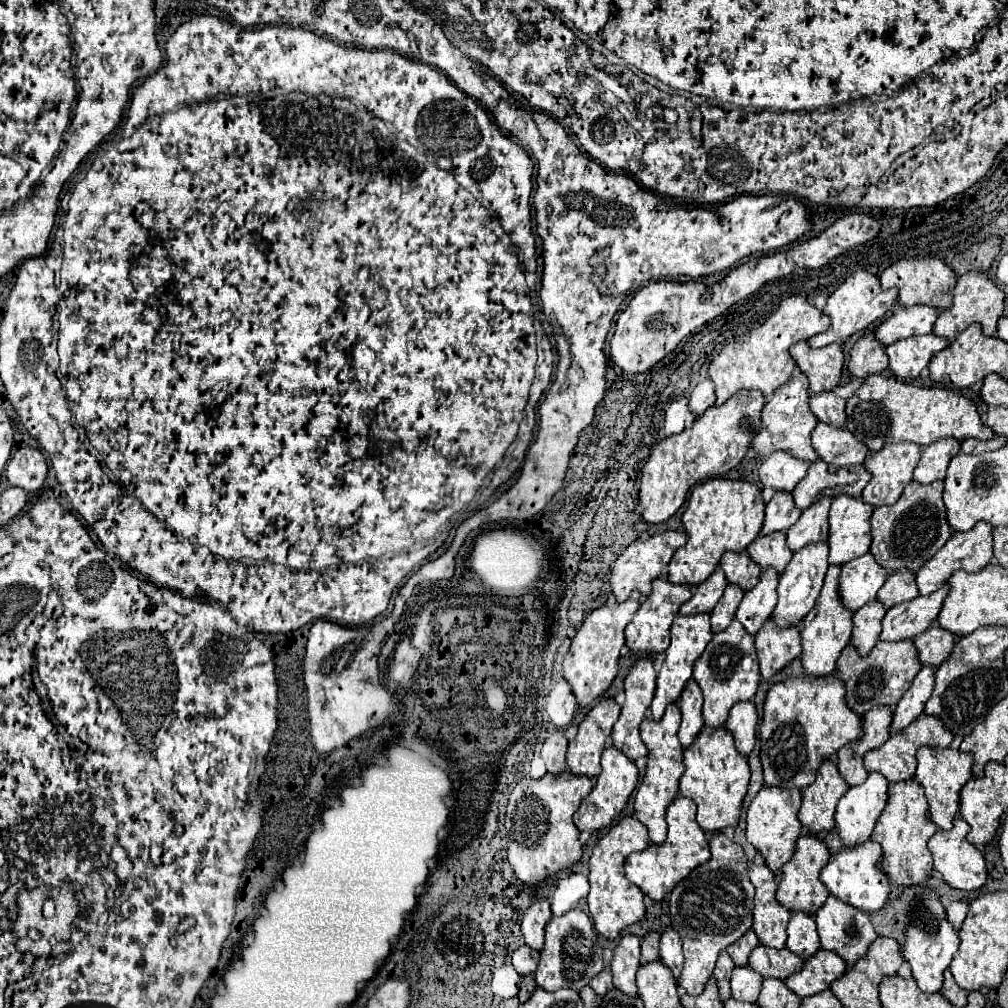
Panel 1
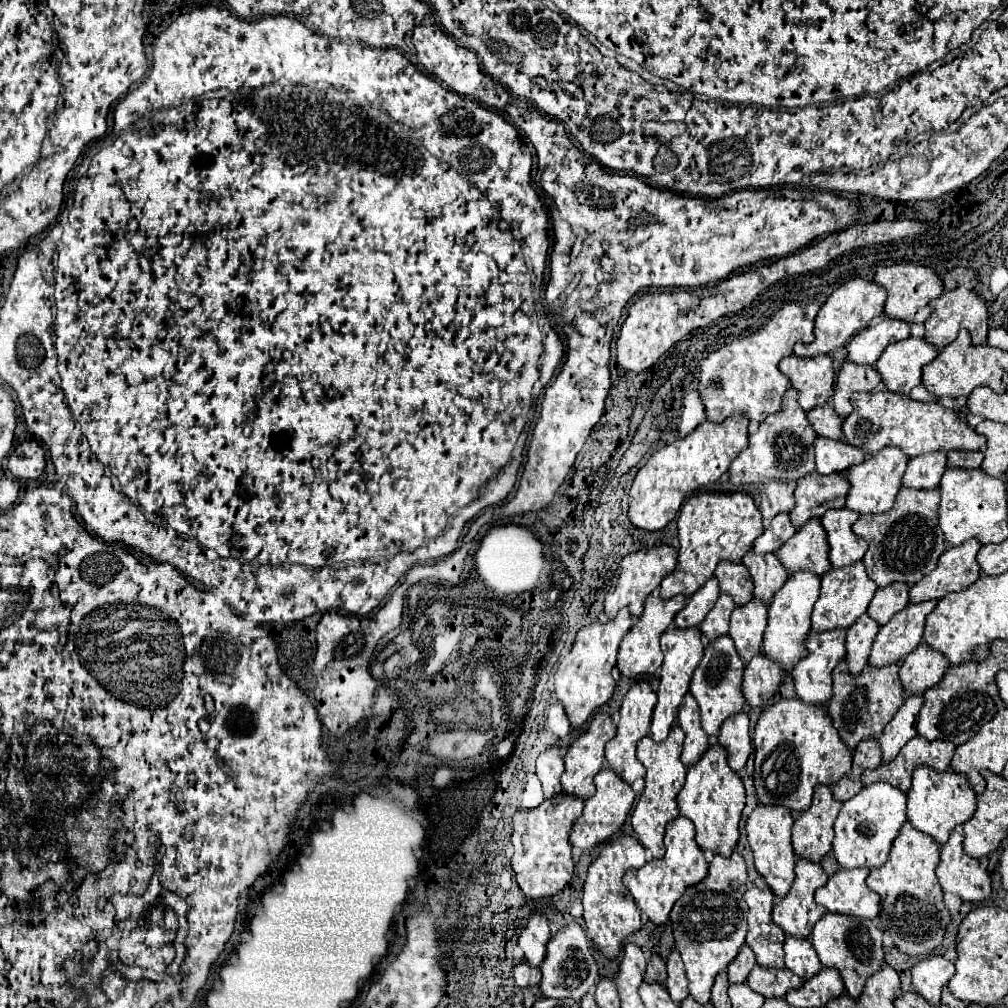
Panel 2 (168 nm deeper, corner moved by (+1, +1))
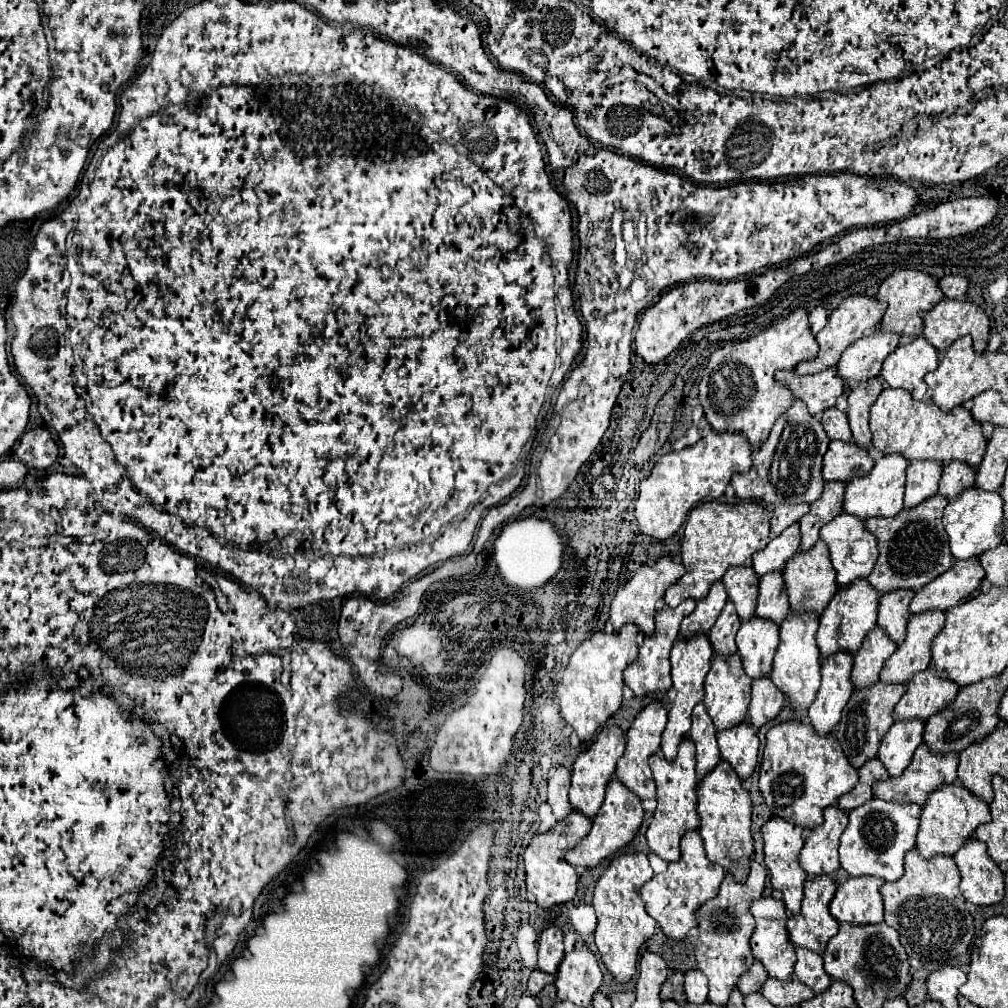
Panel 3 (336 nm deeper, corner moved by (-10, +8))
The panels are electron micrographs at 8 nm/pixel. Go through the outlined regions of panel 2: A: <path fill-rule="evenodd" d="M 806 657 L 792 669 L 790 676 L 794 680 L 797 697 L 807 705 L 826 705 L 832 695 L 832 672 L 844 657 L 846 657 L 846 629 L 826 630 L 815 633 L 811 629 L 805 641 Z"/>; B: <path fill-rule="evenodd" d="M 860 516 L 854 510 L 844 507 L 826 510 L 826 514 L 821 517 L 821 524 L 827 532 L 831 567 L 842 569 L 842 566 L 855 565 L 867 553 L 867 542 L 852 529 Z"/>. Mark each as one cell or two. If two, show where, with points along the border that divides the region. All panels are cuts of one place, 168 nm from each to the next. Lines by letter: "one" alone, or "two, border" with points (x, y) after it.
A: one
B: one

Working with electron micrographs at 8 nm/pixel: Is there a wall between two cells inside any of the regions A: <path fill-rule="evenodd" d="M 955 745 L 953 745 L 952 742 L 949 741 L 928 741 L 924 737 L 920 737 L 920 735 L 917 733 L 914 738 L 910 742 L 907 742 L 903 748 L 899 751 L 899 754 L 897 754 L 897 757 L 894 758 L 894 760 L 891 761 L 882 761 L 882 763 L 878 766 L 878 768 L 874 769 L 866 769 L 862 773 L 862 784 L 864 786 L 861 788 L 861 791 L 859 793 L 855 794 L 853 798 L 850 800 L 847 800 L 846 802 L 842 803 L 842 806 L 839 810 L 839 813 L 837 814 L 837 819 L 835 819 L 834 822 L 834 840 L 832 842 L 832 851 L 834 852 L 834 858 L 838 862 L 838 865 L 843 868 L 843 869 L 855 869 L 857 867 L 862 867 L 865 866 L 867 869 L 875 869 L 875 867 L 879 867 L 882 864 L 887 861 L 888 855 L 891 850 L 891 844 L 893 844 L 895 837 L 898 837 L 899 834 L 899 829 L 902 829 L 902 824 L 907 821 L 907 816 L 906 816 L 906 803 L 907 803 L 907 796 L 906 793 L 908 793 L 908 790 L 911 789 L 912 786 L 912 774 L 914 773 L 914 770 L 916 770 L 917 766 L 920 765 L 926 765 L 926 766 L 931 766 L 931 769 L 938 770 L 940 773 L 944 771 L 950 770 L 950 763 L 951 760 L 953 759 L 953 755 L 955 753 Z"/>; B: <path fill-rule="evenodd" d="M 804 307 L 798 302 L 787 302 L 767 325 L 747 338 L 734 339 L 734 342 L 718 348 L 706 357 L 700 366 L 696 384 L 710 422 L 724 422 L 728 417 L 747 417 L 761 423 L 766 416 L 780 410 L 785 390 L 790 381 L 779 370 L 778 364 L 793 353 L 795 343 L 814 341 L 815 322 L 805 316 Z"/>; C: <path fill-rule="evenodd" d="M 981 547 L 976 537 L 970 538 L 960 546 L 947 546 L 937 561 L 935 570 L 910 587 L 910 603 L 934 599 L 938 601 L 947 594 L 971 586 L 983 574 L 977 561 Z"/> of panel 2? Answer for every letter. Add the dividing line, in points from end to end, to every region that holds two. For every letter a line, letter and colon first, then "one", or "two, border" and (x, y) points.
A: two, border (864, 785), (878, 780), (887, 781), (905, 793)
B: one
C: one

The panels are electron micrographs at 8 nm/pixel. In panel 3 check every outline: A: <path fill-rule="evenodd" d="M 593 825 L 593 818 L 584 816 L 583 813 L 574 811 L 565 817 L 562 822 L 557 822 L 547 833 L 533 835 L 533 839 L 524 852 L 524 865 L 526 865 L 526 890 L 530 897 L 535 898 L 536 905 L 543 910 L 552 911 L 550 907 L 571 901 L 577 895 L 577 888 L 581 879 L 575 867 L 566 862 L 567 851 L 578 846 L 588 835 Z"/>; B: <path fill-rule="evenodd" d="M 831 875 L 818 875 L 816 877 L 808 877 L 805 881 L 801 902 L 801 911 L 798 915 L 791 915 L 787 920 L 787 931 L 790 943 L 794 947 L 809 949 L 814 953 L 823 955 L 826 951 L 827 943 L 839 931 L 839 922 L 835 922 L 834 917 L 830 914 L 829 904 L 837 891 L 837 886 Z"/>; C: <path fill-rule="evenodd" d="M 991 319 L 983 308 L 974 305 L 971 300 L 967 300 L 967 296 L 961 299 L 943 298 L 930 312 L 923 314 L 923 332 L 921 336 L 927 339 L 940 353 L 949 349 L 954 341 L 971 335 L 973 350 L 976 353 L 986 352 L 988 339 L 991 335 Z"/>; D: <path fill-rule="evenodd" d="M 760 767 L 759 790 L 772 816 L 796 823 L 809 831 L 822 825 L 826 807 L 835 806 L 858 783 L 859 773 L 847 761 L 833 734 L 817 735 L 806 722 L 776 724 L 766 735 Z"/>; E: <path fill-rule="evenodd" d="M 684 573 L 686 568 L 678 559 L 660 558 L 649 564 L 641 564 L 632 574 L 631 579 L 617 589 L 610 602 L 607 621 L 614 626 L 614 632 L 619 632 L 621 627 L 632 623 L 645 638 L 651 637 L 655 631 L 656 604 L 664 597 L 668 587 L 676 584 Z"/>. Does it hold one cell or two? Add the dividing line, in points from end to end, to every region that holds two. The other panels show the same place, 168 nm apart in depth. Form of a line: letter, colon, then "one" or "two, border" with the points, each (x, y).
A: one
B: one
C: one
D: one
E: one

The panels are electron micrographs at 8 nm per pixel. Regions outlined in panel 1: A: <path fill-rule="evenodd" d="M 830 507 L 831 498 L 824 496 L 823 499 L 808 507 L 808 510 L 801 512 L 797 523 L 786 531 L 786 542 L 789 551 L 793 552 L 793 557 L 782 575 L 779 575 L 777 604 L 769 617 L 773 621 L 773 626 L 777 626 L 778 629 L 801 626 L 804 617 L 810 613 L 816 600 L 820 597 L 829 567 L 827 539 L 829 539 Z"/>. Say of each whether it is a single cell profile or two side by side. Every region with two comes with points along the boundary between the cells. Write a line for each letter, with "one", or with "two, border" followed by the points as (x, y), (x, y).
A: two, border (826, 542), (812, 542), (793, 553)

